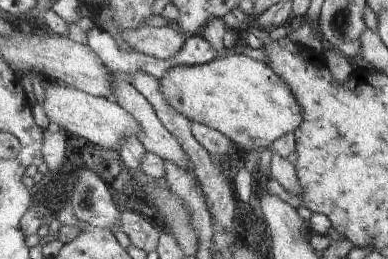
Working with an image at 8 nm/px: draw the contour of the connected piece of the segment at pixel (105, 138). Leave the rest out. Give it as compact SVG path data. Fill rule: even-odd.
M53 81L44 85L44 100L41 103L48 121L59 125L62 132L67 135L84 137L100 147L117 150L121 146L122 138L128 134L137 135L139 125L130 112L118 104L116 100L108 97L93 96L64 83Z

